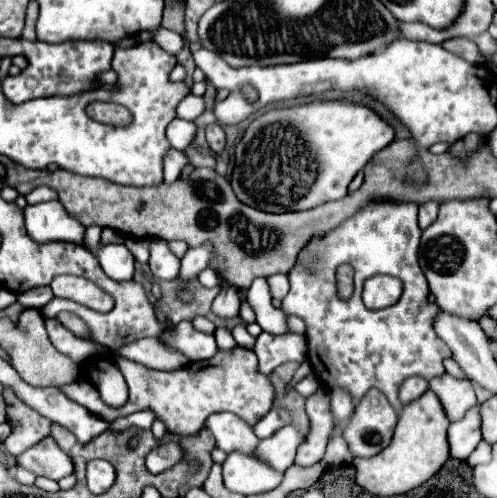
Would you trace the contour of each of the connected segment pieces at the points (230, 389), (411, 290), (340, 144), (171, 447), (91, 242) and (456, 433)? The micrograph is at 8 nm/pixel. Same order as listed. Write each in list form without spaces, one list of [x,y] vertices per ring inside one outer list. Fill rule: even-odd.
[[[235,348],[231,352],[217,352],[211,360],[191,362],[179,370],[153,370],[139,362],[125,360],[125,358],[113,358],[117,366],[121,368],[127,386],[129,386],[129,400],[121,408],[109,408],[101,402],[97,389],[89,381],[77,381],[73,384],[65,384],[65,388],[59,388],[69,400],[81,404],[91,414],[99,416],[105,422],[113,422],[121,416],[129,416],[139,410],[153,410],[155,418],[161,420],[167,426],[167,432],[181,434],[181,436],[195,436],[203,420],[209,414],[215,412],[233,412],[239,418],[247,420],[247,424],[257,424],[273,406],[275,390],[267,376],[261,376],[257,372],[257,356],[253,350],[247,348]]]
[[[373,202],[365,206],[357,216],[345,220],[339,228],[323,236],[321,240],[311,240],[305,250],[299,254],[295,268],[289,272],[291,290],[285,296],[285,304],[281,306],[283,312],[295,314],[305,322],[305,336],[307,336],[307,360],[311,362],[317,378],[321,384],[327,384],[329,390],[341,388],[351,394],[353,402],[357,404],[367,390],[377,388],[381,390],[395,412],[401,412],[403,404],[397,397],[397,390],[405,378],[421,376],[431,380],[433,376],[443,376],[445,366],[443,360],[451,358],[447,344],[433,332],[433,320],[437,318],[437,304],[429,302],[429,288],[427,280],[419,268],[417,252],[419,252],[419,238],[421,230],[417,226],[417,204],[393,204],[393,202]],[[339,264],[351,264],[355,270],[355,292],[349,300],[341,300],[335,288],[335,270]],[[377,274],[389,274],[403,282],[403,294],[397,304],[383,308],[383,310],[367,310],[361,302],[361,286],[367,278]]]
[[[309,102],[295,108],[271,110],[249,124],[241,142],[235,148],[235,168],[231,186],[235,196],[257,210],[289,212],[309,210],[317,204],[339,200],[355,174],[371,160],[375,152],[393,142],[393,128],[389,128],[375,112],[365,106],[349,102]]]
[[[173,442],[157,446],[149,456],[147,456],[147,470],[149,472],[163,472],[165,468],[177,464],[181,460],[181,448]]]
[[[89,226],[87,228],[87,232],[85,232],[85,246],[91,250],[91,248],[95,248],[95,246],[99,246],[99,240],[101,240],[101,232],[103,232],[103,228],[101,226]]]
[[[479,406],[469,410],[463,420],[453,422],[447,430],[447,442],[449,442],[449,456],[457,460],[465,460],[473,448],[481,442],[481,430],[479,430]]]

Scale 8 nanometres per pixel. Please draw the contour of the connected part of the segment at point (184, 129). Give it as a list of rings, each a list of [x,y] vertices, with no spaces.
[[[175,118],[175,120],[167,126],[167,140],[169,140],[169,144],[171,144],[173,148],[183,150],[183,148],[187,148],[189,144],[193,144],[195,132],[197,132],[197,128],[195,128],[193,122]]]

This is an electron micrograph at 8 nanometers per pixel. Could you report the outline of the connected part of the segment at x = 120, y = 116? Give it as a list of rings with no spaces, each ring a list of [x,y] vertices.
[[[93,102],[87,106],[87,114],[93,120],[105,122],[105,124],[129,124],[131,114],[123,106],[117,104],[107,104],[107,102]]]

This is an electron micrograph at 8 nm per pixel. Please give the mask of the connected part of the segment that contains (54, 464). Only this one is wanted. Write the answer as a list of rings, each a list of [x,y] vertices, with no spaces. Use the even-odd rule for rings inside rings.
[[[45,438],[39,444],[31,446],[17,458],[17,466],[33,472],[35,476],[45,476],[59,480],[73,474],[71,458],[55,444],[53,438]]]

